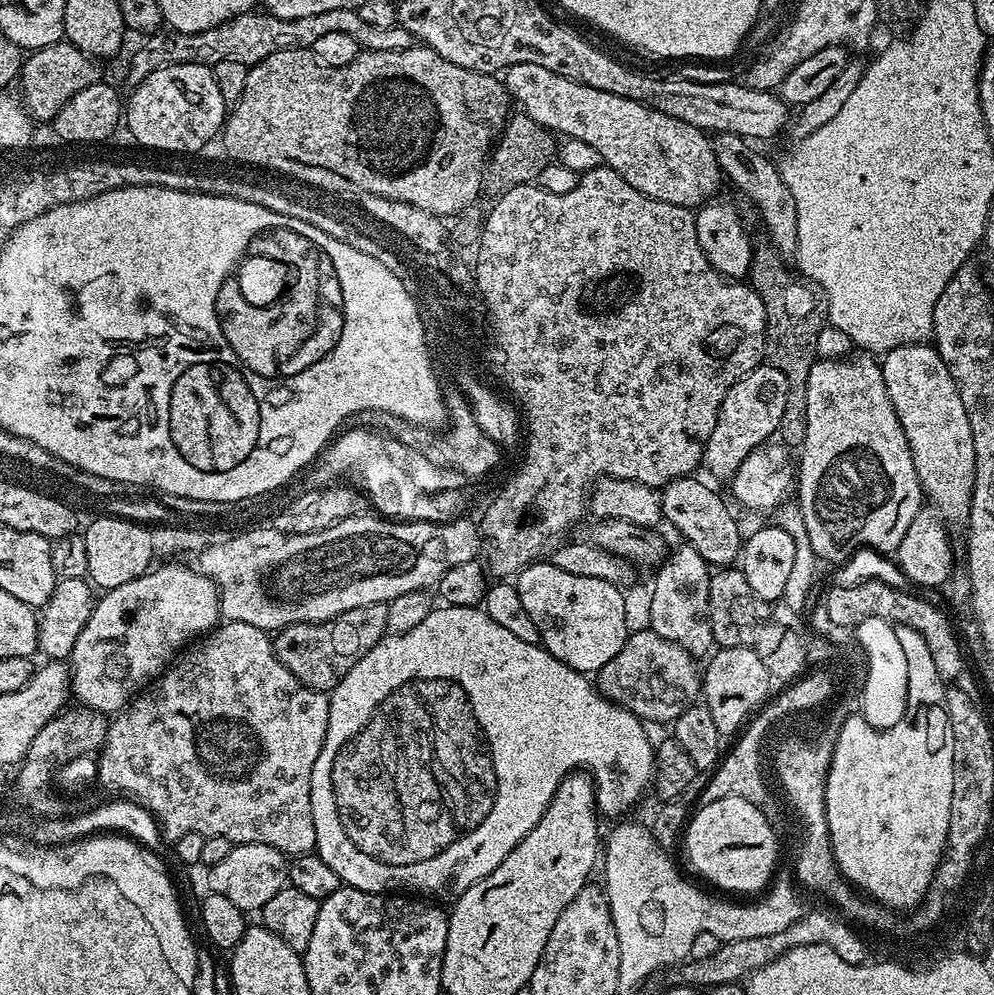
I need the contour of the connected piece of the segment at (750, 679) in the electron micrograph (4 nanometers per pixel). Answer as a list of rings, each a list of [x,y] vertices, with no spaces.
[[[755,647],[720,648],[707,657],[702,668],[702,704],[710,710],[710,718],[714,718],[714,726],[718,726],[721,737],[735,737],[747,725],[750,717],[769,699],[768,687],[774,684],[773,678],[762,666],[762,658],[758,658]]]

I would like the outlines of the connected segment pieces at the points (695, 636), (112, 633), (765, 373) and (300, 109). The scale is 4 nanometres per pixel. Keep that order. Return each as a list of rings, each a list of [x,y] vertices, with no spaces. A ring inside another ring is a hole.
[[[686,542],[681,543],[681,548],[671,549],[670,558],[665,559],[664,563],[655,573],[656,581],[652,584],[652,597],[648,600],[648,620],[653,632],[657,632],[662,638],[666,638],[670,642],[674,642],[678,646],[682,646],[690,655],[697,658],[704,658],[713,651],[712,631],[710,630],[710,618],[708,611],[710,610],[710,566],[702,558],[702,554],[698,554],[698,550],[694,550],[694,546],[690,546]]]
[[[176,562],[161,563],[159,566],[153,567],[144,576],[134,578],[134,582],[126,582],[126,586],[107,589],[107,591],[95,601],[95,608],[90,614],[90,618],[86,622],[85,628],[78,635],[77,641],[74,642],[73,650],[70,655],[70,692],[74,697],[74,700],[76,698],[75,703],[86,708],[92,708],[95,712],[102,712],[105,714],[115,714],[121,711],[121,709],[123,709],[125,705],[141,691],[141,689],[151,684],[157,676],[161,675],[161,673],[173,663],[174,657],[185,647],[185,645],[211,632],[213,628],[217,627],[220,619],[220,596],[216,592],[216,583],[210,578],[202,578],[201,576],[194,575],[193,571],[187,571]]]
[[[762,362],[754,370],[747,372],[734,386],[730,386],[730,390],[720,403],[714,430],[704,443],[703,471],[708,471],[712,476],[731,478],[738,470],[738,466],[742,466],[742,462],[746,462],[746,458],[755,448],[759,448],[769,438],[777,435],[789,395],[790,389],[786,382],[786,374],[782,374],[782,370],[778,370],[767,362]]]
[[[413,46],[402,50],[401,52],[373,52],[371,50],[361,51],[360,57],[354,62],[350,62],[350,66],[338,66],[331,68],[317,61],[307,48],[295,48],[294,50],[278,50],[278,54],[270,54],[270,58],[262,58],[262,62],[251,65],[246,74],[246,90],[242,90],[242,98],[238,98],[240,108],[237,108],[236,116],[232,117],[232,123],[228,125],[227,142],[229,151],[233,156],[243,157],[246,160],[259,161],[261,164],[271,164],[272,167],[284,169],[285,172],[293,172],[296,176],[302,176],[305,180],[316,181],[316,184],[327,185],[328,188],[335,189],[367,189],[373,196],[378,198],[390,198],[398,202],[410,202],[410,206],[418,206],[418,210],[426,210],[430,214],[434,214],[438,218],[452,218],[462,213],[469,205],[477,203],[476,195],[480,192],[480,187],[484,184],[484,174],[486,178],[486,169],[489,167],[490,153],[494,145],[500,139],[500,133],[504,129],[504,125],[508,123],[510,117],[510,97],[508,88],[504,85],[503,79],[499,75],[490,72],[475,72],[474,70],[466,70],[466,66],[454,66],[454,62],[446,62],[446,58],[442,58],[442,54],[438,54],[433,48],[427,46]]]

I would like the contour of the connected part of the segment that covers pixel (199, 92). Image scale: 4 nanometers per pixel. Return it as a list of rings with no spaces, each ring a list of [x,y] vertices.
[[[171,64],[170,66],[162,66],[158,70],[154,70],[154,74],[150,74],[142,83],[135,85],[131,91],[132,97],[129,100],[127,97],[126,100],[126,128],[128,124],[133,138],[144,148],[157,148],[160,152],[193,152],[193,154],[196,154],[199,153],[200,148],[206,146],[209,140],[214,138],[216,132],[224,124],[226,105],[222,98],[222,90],[218,90],[218,82],[214,82],[214,74],[207,64]]]

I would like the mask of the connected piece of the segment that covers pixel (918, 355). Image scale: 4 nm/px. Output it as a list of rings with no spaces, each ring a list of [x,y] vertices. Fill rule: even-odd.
[[[926,342],[894,347],[880,361],[891,404],[910,442],[921,493],[941,519],[948,522],[967,519],[976,476],[976,455],[969,415],[950,370],[935,347]]]

